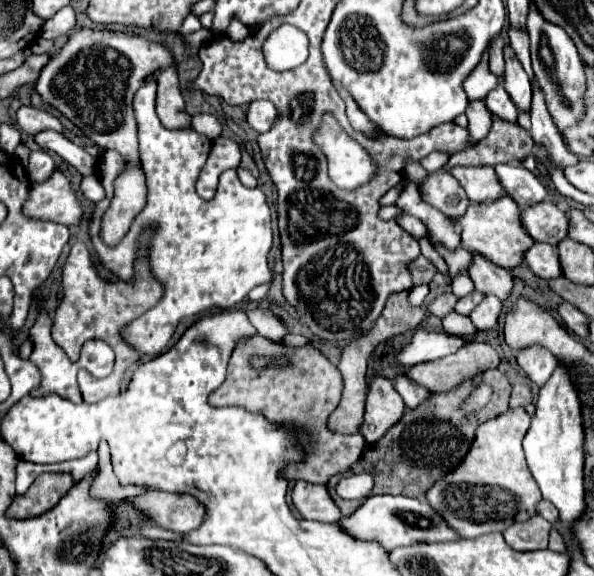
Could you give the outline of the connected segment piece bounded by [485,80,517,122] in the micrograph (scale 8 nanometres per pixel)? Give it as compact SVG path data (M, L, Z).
M499 80L499 86L489 92L489 96L485 98L485 104L499 118L505 118L507 122L517 122L517 106L511 102L509 94L505 92L503 80Z

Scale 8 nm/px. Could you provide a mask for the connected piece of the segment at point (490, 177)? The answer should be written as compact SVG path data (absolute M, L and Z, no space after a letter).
M481 166L481 168L457 168L451 170L451 174L459 180L459 184L465 188L471 202L493 202L497 198L507 196L507 190L501 186L497 174L493 168Z

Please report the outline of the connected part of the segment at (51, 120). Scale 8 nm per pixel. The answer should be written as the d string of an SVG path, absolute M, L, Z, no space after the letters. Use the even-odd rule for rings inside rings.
M21 106L17 110L17 124L19 124L21 132L31 134L31 136L35 136L47 128L51 128L55 132L65 132L59 118L55 118L51 112L35 108L35 106Z

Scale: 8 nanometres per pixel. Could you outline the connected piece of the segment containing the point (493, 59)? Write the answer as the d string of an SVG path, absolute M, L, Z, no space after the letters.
M499 35L495 40L493 40L490 44L491 48L489 49L489 67L491 72L496 77L504 76L504 39L501 35Z

